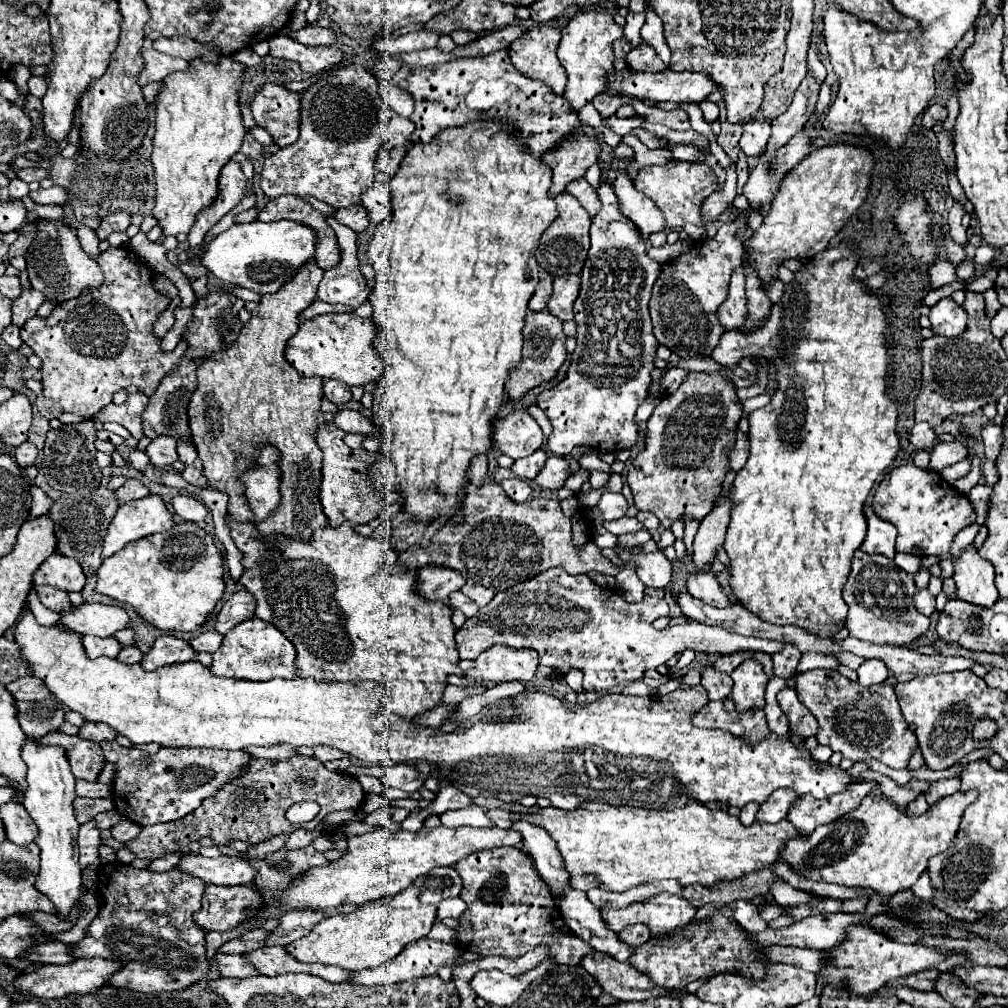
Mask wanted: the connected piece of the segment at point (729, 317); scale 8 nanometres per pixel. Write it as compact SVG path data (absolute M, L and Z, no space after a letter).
M738 267L732 273L728 299L718 309L718 321L724 327L724 331L734 331L734 329L744 327L746 317L748 317L746 301L748 299L746 299L746 293L744 293L744 269Z

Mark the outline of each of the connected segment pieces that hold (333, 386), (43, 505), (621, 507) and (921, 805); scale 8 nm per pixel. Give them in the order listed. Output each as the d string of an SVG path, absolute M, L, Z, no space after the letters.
M326 381L324 383L324 395L326 399L330 399L332 403L340 405L340 403L348 403L352 399L352 393L350 393L350 387L342 381Z
M32 485L30 493L32 493L30 515L32 515L32 517L42 517L42 515L46 515L48 509L50 509L50 497L48 497L46 493L42 493L42 489L36 487L36 485Z
M604 491L600 497L598 507L602 509L602 517L604 519L620 519L626 515L628 503L624 499L622 493L612 493L612 491Z
M918 797L918 801L912 801L912 803L906 807L906 815L910 815L910 817L924 815L924 811L928 811L928 803L926 803L924 797Z

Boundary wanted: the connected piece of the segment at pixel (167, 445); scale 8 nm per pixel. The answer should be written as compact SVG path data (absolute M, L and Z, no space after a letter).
M158 437L158 441L152 441L146 449L146 455L150 457L150 463L158 469L168 469L176 459L176 441L170 437Z

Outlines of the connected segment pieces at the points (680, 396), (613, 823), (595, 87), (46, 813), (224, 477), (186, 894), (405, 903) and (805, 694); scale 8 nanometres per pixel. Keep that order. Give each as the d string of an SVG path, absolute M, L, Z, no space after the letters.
M726 371L688 373L682 385L674 393L664 395L652 411L646 423L646 447L628 469L626 483L630 485L630 491L634 495L636 509L654 513L664 529L670 529L680 515L686 515L686 519L704 519L712 511L714 501L722 489L722 481L730 469L730 451L736 441L740 419L742 403L738 401L734 381Z
M698 801L674 811L582 803L570 811L546 807L524 817L512 815L512 821L518 819L546 829L558 845L564 869L570 875L594 875L604 891L626 891L658 879L676 879L684 887L692 883L712 887L720 879L732 881L756 869L766 869L778 861L782 845L790 837L798 837L794 825L786 819L774 825L756 821L744 827L738 817L726 811L710 811Z
M586 11L578 13L564 29L562 29L562 39L558 47L558 59L562 67L566 69L568 83L564 97L572 105L574 111L582 109L588 105L596 95L608 91L608 77L614 71L614 55L612 55L612 43L616 39L622 39L624 31L620 25L614 23L614 19L602 11Z
M28 737L22 747L22 759L28 765L28 789L22 801L24 809L38 827L38 837L34 839L40 847L40 873L36 875L36 887L56 905L58 917L66 919L70 909L80 897L80 863L78 863L78 845L76 835L80 823L74 817L72 801L74 793L74 775L70 773L70 763L62 749L58 747L38 747L38 741Z
M316 261L304 263L298 273L278 289L274 295L264 295L256 307L256 317L252 317L238 337L238 341L222 353L222 357L212 357L210 361L204 361L198 365L198 389L194 391L194 397L190 399L190 429L192 429L192 441L198 451L198 457L204 467L204 477L208 479L208 485L212 485L216 491L222 491L228 495L228 513L234 521L252 523L254 511L248 505L248 499L244 495L244 483L240 481L240 475L246 473L246 469L252 469L262 445L272 445L278 449L278 467L280 467L280 505L274 509L264 521L254 521L258 533L262 537L270 535L284 535L296 541L312 541L314 531L328 525L328 519L320 505L320 463L322 463L322 451L314 439L314 433L318 429L318 411L322 403L322 379L318 377L302 377L296 373L296 369L284 359L284 347L286 341L298 331L298 315L302 309L306 309L314 301L314 291L318 289L318 283L322 279L324 271L316 265Z
M104 865L96 893L100 895L100 911L88 925L86 937L72 945L74 959L102 957L118 961L122 969L106 983L132 991L178 991L200 981L208 973L204 931L194 925L192 913L200 909L204 893L198 877L182 877L178 869L150 873L130 865Z
M412 885L394 897L360 905L354 913L338 913L322 919L306 937L286 945L284 949L302 963L336 965L348 971L384 965L386 961L392 961L410 941L426 937L436 921L436 905L424 905L418 895L420 891Z
M812 669L796 677L796 693L820 725L816 735L820 745L828 745L852 761L878 759L892 769L908 767L910 757L918 749L918 741L898 709L892 685L862 687L834 669Z

